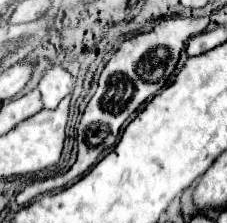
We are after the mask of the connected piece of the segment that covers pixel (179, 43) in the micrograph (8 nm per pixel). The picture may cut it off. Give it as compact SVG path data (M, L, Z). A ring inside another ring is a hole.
M164 17L164 19L156 19L156 25L152 27L152 31L138 33L138 35L122 41L118 51L106 63L106 67L98 79L98 89L92 95L92 99L88 101L88 105L82 113L82 119L78 123L78 129L76 129L78 159L76 159L76 163L64 175L48 177L44 181L36 181L36 183L28 185L16 197L16 203L22 207L22 205L34 201L34 197L38 197L46 191L52 191L52 189L62 189L62 187L74 183L76 179L80 179L84 173L88 173L90 167L116 145L116 139L118 139L118 133L120 133L120 127L124 125L124 121L146 99L156 95L168 83L168 79L174 73L176 63L180 59L184 41L202 33L208 23L210 23L208 17Z

